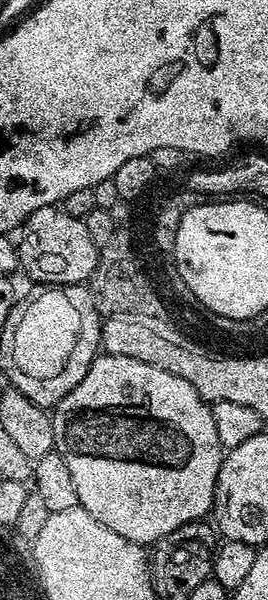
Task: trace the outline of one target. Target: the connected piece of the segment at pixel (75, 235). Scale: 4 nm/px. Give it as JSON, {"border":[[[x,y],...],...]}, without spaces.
{"border":[[[61,206],[40,207],[25,221],[17,252],[21,270],[34,281],[47,286],[74,285],[87,282],[96,270],[98,247],[90,237],[84,221],[66,212]]]}

